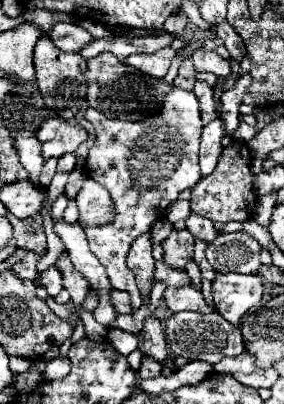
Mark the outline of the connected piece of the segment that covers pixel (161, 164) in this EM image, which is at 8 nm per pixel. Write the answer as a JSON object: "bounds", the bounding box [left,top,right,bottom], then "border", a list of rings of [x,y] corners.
{"bounds":[85,87,203,311],"border":[[[175,87],[171,91],[171,95],[167,97],[161,115],[151,119],[151,125],[147,125],[143,121],[131,123],[131,121],[107,119],[97,109],[87,109],[85,111],[85,119],[89,123],[93,123],[95,133],[97,133],[97,141],[93,143],[93,147],[89,149],[89,155],[87,155],[87,173],[89,173],[91,179],[95,179],[97,183],[101,183],[103,187],[109,189],[109,193],[111,193],[111,197],[115,201],[115,207],[117,207],[117,219],[113,223],[109,223],[107,227],[91,227],[89,231],[85,231],[85,235],[87,235],[87,241],[89,241],[89,249],[101,261],[101,265],[107,269],[111,285],[115,289],[129,291],[133,309],[137,311],[139,305],[141,305],[141,293],[137,289],[135,277],[131,275],[131,271],[125,265],[125,257],[127,257],[127,251],[129,251],[133,239],[137,235],[149,231],[151,225],[165,215],[165,209],[177,199],[177,195],[183,189],[193,187],[201,179],[201,171],[199,171],[199,141],[201,141],[203,121],[201,121],[199,103],[197,103],[197,97],[191,91],[183,91],[183,89]]]}

